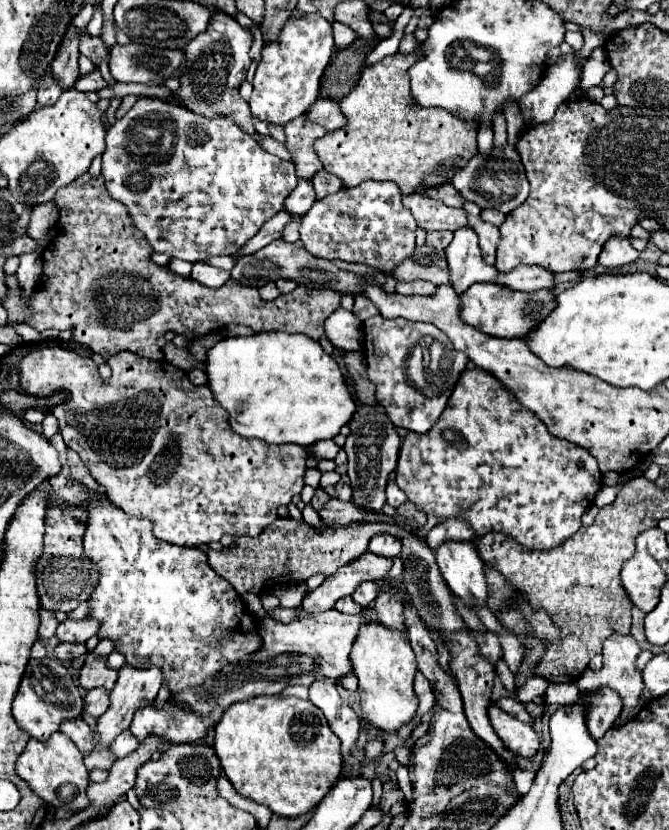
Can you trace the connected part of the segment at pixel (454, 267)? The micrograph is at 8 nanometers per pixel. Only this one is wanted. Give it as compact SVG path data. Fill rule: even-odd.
M466 226L454 232L454 240L446 248L446 262L450 284L458 296L472 284L492 282L498 276L498 270L482 260L476 232Z

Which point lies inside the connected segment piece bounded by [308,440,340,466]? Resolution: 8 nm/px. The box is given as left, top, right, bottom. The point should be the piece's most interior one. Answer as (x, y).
(328, 449)

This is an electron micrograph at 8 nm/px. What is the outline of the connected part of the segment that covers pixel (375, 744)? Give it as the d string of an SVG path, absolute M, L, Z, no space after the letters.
M370 738L364 746L364 752L366 752L366 760L376 760L380 754L382 754L382 748L384 748L384 740L382 738Z

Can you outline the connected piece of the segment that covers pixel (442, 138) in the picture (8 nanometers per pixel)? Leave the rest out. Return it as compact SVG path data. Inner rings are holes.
M420 48L410 54L392 54L380 60L378 64L366 68L356 84L356 88L340 102L342 112L348 118L348 124L338 132L328 132L322 140L316 142L318 158L324 164L324 170L336 174L344 180L344 186L358 186L364 180L390 180L398 184L402 194L420 192L424 186L438 186L450 182L454 172L478 152L476 134L478 124L474 120L460 120L442 108L422 108L410 94L410 76L408 68L424 56Z

